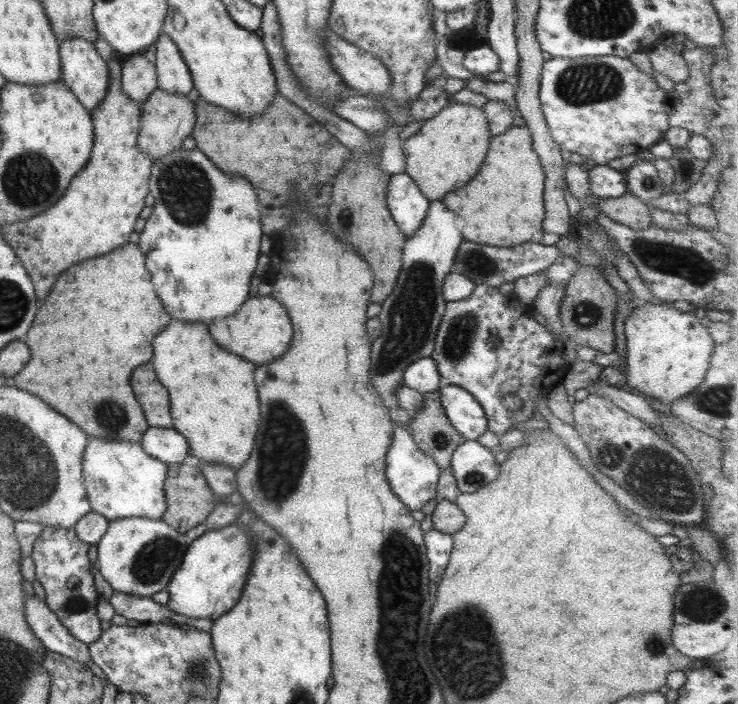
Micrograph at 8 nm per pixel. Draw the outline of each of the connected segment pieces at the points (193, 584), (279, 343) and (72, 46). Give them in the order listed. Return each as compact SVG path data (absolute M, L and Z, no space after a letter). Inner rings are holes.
M227 525L218 529L206 530L189 541L181 564L173 572L166 591L167 606L189 618L209 618L215 620L227 612L235 600L241 596L243 584L247 580L247 570L251 566L253 543L247 537L247 528Z
M249 296L239 304L240 308L232 316L214 319L207 324L208 333L215 344L227 348L227 352L251 360L255 366L269 364L271 360L279 358L287 344L291 342L291 324L283 310L283 306L271 296Z
M67 36L59 43L60 78L71 94L89 112L103 100L107 90L107 63L97 55L93 44L79 36Z

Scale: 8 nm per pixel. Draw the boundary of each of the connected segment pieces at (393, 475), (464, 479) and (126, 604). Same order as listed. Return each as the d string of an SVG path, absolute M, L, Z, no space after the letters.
M393 423L391 432L391 444L387 448L385 455L385 478L389 483L391 492L402 502L410 511L421 510L423 505L431 498L436 496L436 484L439 478L439 468L434 463L431 456L423 454L415 444L410 432Z
M465 439L455 448L450 465L459 493L475 492L495 480L499 474L499 463L493 456L493 451L483 448L476 440Z
M111 592L108 599L114 613L126 620L137 620L139 623L162 622L167 610L154 602L149 596L129 596L123 592Z

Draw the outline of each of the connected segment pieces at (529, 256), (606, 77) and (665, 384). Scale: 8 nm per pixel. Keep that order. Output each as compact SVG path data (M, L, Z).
M461 240L450 272L465 276L473 282L474 286L485 284L492 288L498 288L501 283L513 282L516 279L545 271L556 262L559 256L561 254L555 244L542 245L537 241L519 243L508 248L498 248Z
M613 56L545 60L538 86L538 100L551 138L561 151L584 156L596 165L606 165L613 158L644 151L661 141L669 127L663 110L666 99L666 94L656 86L654 78L637 70L628 59Z
M643 301L637 308L633 308L632 314L623 322L623 327L626 338L625 388L630 392L636 391L641 395L648 395L657 402L669 406L688 396L699 387L699 382L703 382L719 332L716 322L703 322L695 318L692 313L683 313L667 307L666 303Z

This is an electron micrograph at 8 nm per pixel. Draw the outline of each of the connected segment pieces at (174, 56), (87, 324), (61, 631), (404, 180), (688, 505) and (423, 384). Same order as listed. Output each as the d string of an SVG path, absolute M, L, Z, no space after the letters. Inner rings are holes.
M159 32L155 41L157 52L155 53L154 69L157 88L169 94L186 95L191 90L192 78L179 50L171 42L171 38L163 32Z
M128 241L121 248L93 260L83 260L59 274L49 296L39 300L35 320L27 330L25 344L31 350L31 360L11 378L11 386L39 396L39 400L55 408L61 416L67 416L67 420L79 426L89 438L140 442L143 432L150 427L133 398L129 376L137 364L151 358L151 340L155 332L161 332L171 319L153 292L151 276L143 262L137 245Z
M25 595L23 614L31 632L47 651L61 654L82 665L91 660L87 645L73 638L44 601L39 600L37 596Z
M404 172L391 175L385 189L385 198L387 210L403 236L407 238L413 235L427 214L430 203L420 193L415 181Z
M589 394L584 400L581 400L581 402L573 402L572 418L573 422L575 422L575 425L573 425L572 427L574 428L574 430L577 431L577 434L579 434L581 440L583 440L594 466L599 472L601 472L602 475L605 475L607 478L613 480L615 484L621 486L621 488L623 488L623 490L627 494L629 494L629 496L631 496L631 499L633 499L633 501L637 502L637 504L641 506L644 506L647 511L657 515L657 518L664 520L667 523L672 523L675 525L694 523L695 525L702 525L704 515L706 514L705 498L707 494L706 491L703 489L702 485L700 484L697 475L695 474L695 471L693 471L693 469L691 468L687 457L685 457L685 455L683 455L681 451L678 451L675 447L671 446L671 444L668 444L664 440L662 441L661 438L659 438L659 436L657 436L653 432L649 425L646 425L644 422L639 421L634 416L627 414L627 412L619 409L619 407L613 405L609 400L606 400L605 398L600 398L599 396L594 396L593 394Z
M430 356L419 358L411 364L407 364L401 377L404 386L419 394L438 391L440 388L441 376L437 372L435 361Z

